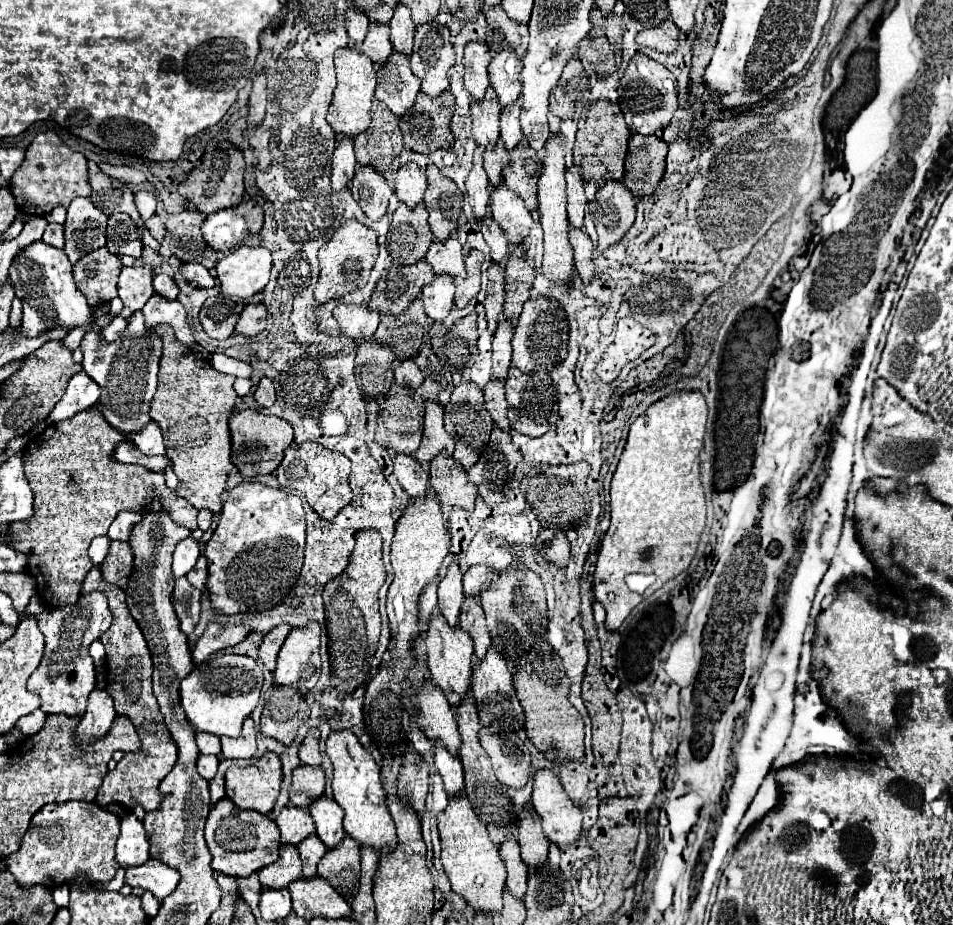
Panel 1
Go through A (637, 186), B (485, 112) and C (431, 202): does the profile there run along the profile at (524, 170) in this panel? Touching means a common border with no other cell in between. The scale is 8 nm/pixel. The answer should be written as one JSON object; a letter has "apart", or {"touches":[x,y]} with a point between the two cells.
{"A":"apart","B":"apart","C":"apart"}

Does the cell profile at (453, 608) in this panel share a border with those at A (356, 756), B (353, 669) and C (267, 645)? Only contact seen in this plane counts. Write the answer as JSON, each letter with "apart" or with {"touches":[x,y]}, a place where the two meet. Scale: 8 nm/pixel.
{"A":"apart","B":"apart","C":"apart"}

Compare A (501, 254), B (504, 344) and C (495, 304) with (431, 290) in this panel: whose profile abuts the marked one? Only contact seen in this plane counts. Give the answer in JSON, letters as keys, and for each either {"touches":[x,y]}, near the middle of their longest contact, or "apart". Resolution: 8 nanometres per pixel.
{"A":"apart","B":"apart","C":"apart"}

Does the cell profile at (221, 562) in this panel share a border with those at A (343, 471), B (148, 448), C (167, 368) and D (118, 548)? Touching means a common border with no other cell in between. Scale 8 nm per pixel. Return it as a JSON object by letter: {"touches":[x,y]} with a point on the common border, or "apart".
{"A":{"touches":[288,491]},"B":"apart","C":{"touches":[221,501]},"D":"apart"}

